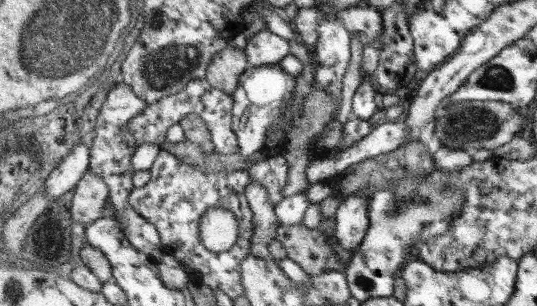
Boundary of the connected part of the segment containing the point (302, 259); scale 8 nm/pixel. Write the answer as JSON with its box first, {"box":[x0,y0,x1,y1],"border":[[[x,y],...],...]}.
{"box":[276,223,346,275],"border":[[[304,223],[281,224],[276,239],[284,244],[288,260],[300,264],[312,275],[320,275],[332,269],[345,271],[346,265],[337,260],[338,255],[330,245],[330,239],[320,229],[306,227]]]}

